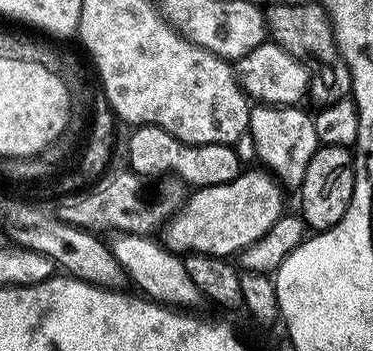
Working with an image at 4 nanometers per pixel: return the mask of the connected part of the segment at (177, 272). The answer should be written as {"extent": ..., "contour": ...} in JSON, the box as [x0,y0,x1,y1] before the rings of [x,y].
{"extent":[111,233,204,308],"contour":[[[136,233],[118,235],[111,242],[114,255],[125,268],[128,279],[140,286],[142,293],[153,302],[172,308],[191,308],[194,302],[203,302],[204,295],[190,279],[184,259],[168,250],[162,243],[137,236]]]}

